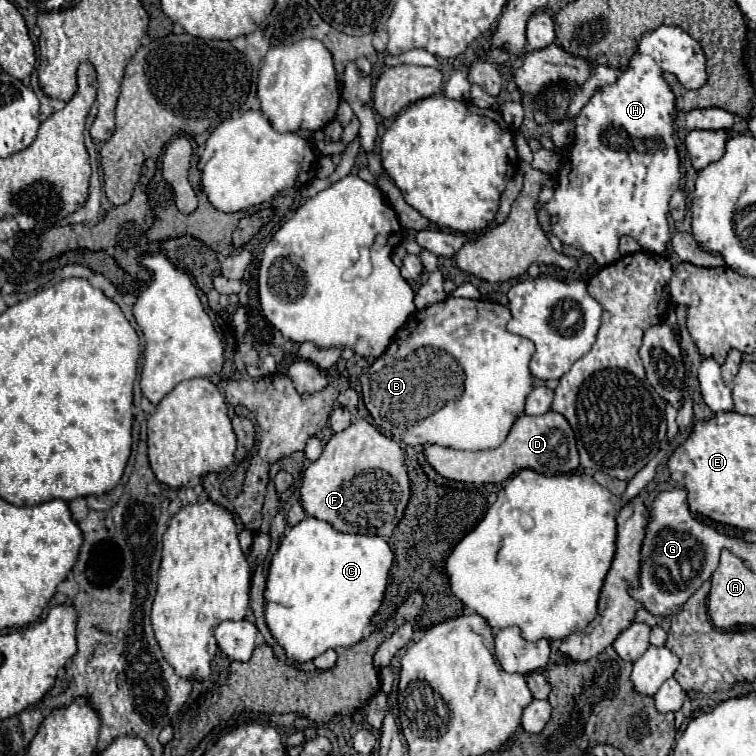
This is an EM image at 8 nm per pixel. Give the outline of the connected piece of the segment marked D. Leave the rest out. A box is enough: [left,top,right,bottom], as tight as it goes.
[425,411,579,483]

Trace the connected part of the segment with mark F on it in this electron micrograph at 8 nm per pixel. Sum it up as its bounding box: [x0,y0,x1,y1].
[299,421,409,539]

